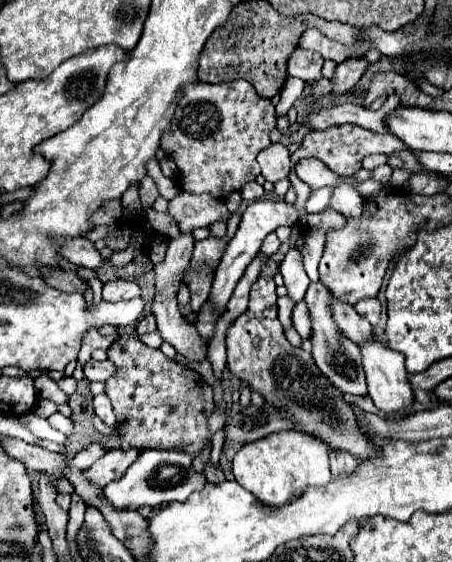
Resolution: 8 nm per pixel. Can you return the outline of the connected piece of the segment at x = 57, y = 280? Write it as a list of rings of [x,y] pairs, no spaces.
[[[54,268],[54,270],[42,270],[44,272],[44,280],[54,286],[60,288],[62,292],[84,292],[84,288],[88,286],[84,280],[78,278],[76,272],[66,272],[62,268]]]

